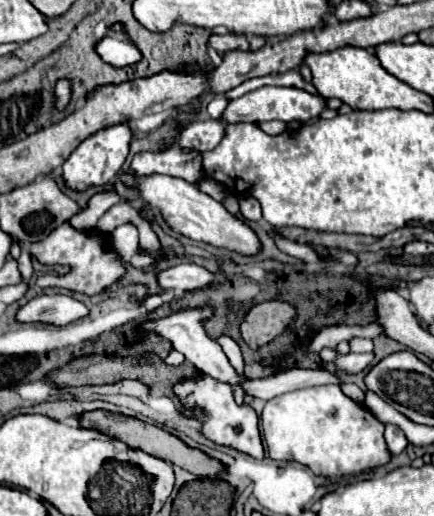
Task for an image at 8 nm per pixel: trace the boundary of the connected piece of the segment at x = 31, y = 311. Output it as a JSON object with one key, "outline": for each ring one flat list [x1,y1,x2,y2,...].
{"outline":[[38,293,36,297,32,297,26,305,22,305,16,311,16,321,64,327,64,325,70,325,70,323,86,317,88,313,90,313,90,309,82,301,78,301,70,295]]}

